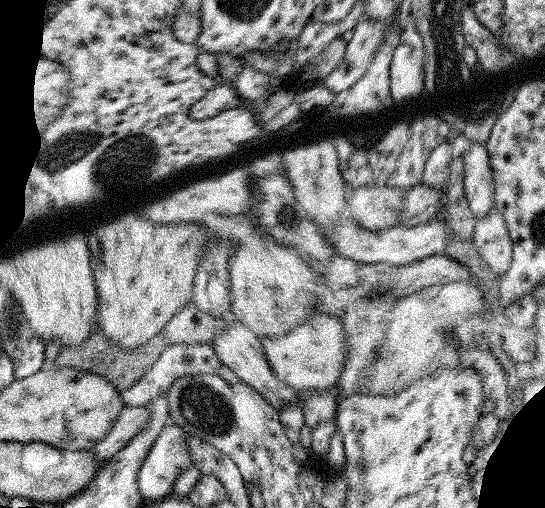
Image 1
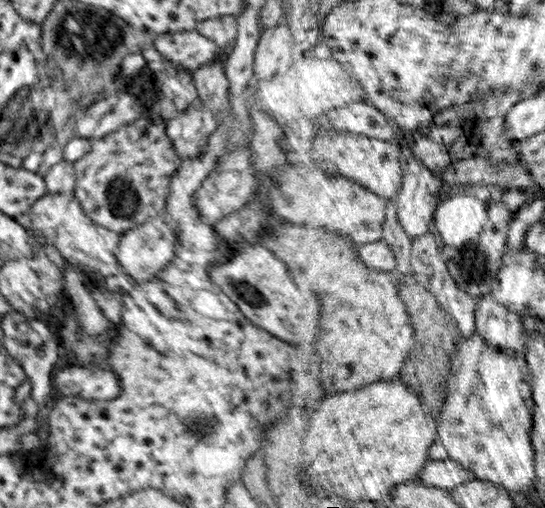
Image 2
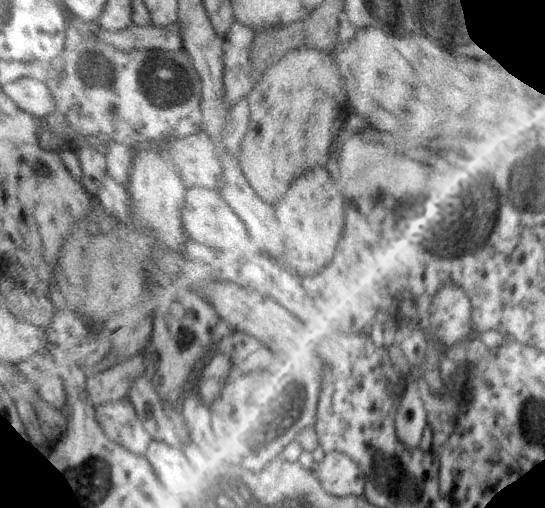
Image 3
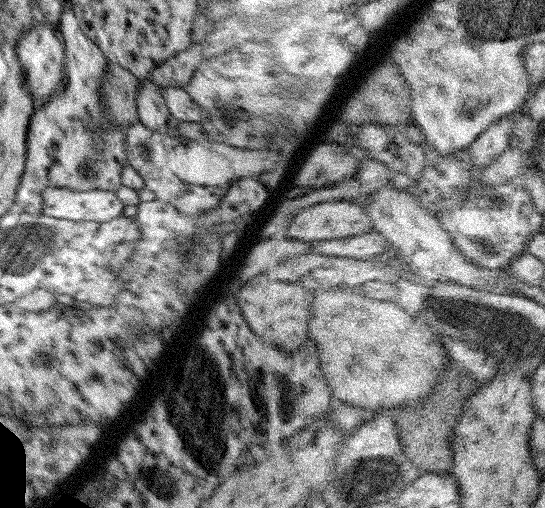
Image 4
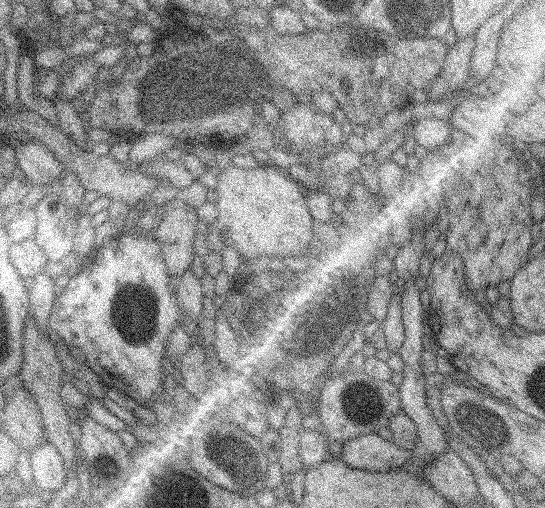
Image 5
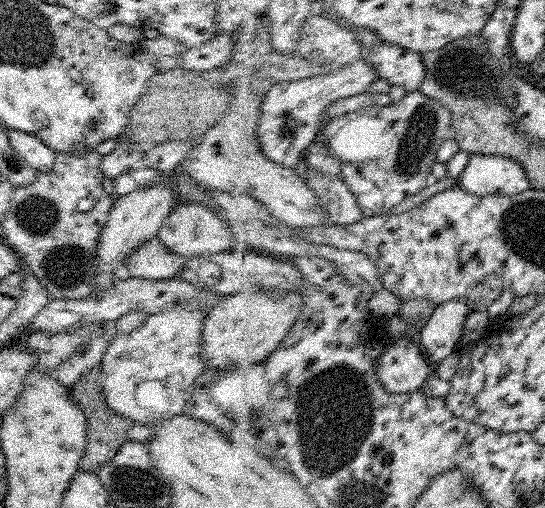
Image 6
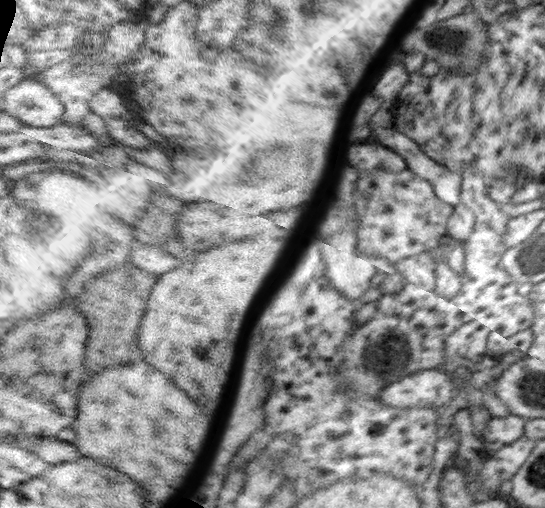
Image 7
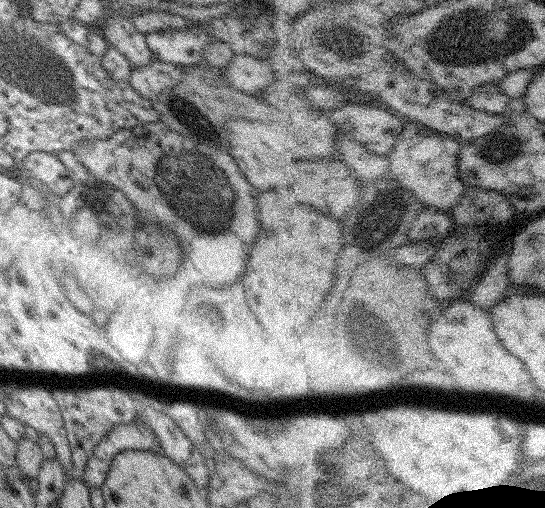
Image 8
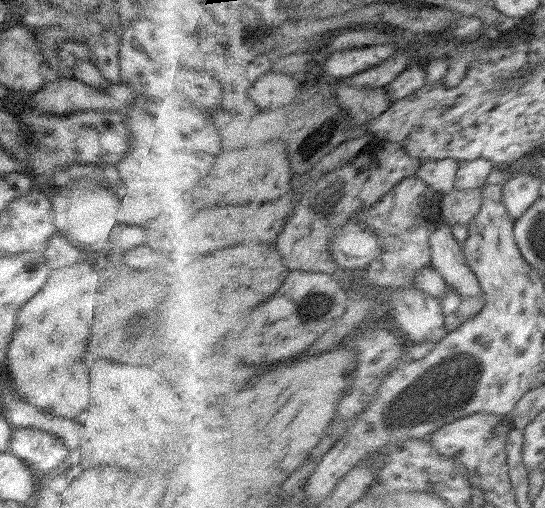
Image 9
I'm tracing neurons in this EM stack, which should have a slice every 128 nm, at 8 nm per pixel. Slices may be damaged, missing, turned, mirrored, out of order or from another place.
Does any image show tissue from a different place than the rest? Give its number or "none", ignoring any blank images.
5

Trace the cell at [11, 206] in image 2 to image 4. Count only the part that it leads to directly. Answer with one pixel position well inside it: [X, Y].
[98, 206]

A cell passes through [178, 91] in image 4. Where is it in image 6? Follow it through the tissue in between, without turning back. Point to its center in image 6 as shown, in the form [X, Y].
[291, 110]

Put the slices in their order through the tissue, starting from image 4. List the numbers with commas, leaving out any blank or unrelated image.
4, 6, 3, 1, 2, 7, 9, 8

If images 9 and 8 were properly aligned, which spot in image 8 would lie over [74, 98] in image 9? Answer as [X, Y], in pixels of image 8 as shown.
[498, 133]

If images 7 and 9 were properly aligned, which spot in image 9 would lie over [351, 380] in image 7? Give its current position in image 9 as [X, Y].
[404, 408]

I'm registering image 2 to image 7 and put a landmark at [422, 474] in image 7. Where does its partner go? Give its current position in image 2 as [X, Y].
[81, 484]

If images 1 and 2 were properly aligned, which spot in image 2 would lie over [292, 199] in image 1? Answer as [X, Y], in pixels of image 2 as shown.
[224, 228]

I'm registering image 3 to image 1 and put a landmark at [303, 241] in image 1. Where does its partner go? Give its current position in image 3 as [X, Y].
[245, 289]

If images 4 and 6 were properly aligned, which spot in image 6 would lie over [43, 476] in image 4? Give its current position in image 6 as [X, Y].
[527, 468]

